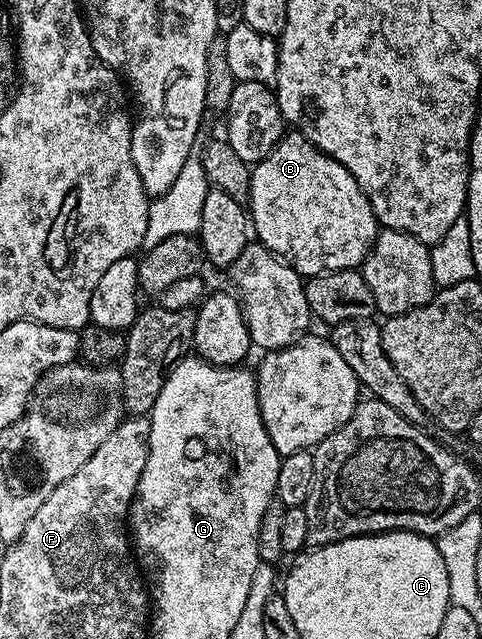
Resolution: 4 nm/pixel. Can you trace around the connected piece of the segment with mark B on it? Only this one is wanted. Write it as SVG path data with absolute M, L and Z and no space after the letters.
M298 132L284 133L277 145L251 166L247 202L249 226L254 237L255 234L259 237L256 238L258 245L282 258L300 276L362 267L381 229L365 192L352 174L341 164L337 164L337 160L321 153L304 134Z

